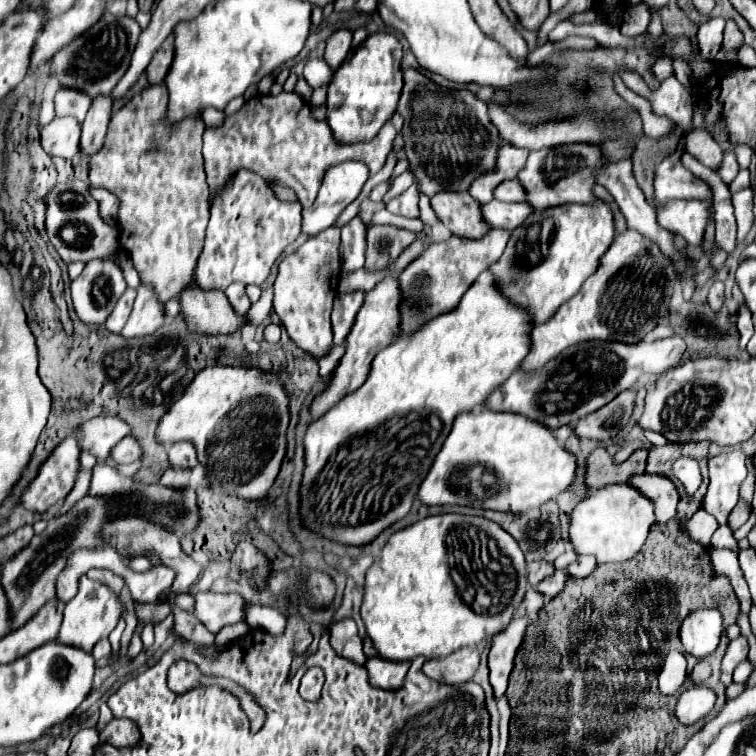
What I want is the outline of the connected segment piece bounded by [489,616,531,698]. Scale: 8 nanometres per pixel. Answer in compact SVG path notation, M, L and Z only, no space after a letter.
M521 616L513 620L503 632L493 636L493 646L489 652L489 680L495 690L495 696L501 698L509 686L509 674L513 670L513 660L523 644L525 630L531 624L529 616Z

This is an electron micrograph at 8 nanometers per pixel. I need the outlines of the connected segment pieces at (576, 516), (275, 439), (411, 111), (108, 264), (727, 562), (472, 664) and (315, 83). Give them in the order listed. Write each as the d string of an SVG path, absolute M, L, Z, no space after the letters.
M609 484L581 500L573 514L569 536L577 554L593 554L599 564L623 562L633 558L647 540L649 526L655 522L655 504L631 484Z
M211 366L203 368L191 384L183 390L181 398L169 406L159 418L155 438L159 444L175 444L181 440L193 442L199 462L209 470L209 484L213 490L239 496L247 502L257 502L267 496L273 480L279 474L281 460L285 456L287 424L289 424L289 400L275 376L265 376L259 368L243 366Z
M415 68L403 70L403 92L399 98L397 112L405 118L403 124L403 142L405 142L405 154L409 160L409 170L413 172L419 192L427 194L429 198L439 192L465 192L469 190L471 182L479 176L487 174L495 168L497 152L501 146L499 130L491 128L491 120L487 116L487 104L479 100L471 90L447 90L437 84L433 84L429 78L425 78Z
M89 260L81 276L71 282L77 316L85 324L103 324L125 286L121 268L113 260Z
M709 546L709 556L711 556L713 570L717 574L727 576L731 580L731 586L733 586L737 598L739 598L741 610L743 612L749 612L749 608L751 608L751 594L749 594L749 586L745 582L743 570L741 570L739 560L737 560L737 552L735 550L729 550L729 548Z
M461 648L447 658L427 660L423 664L423 672L443 684L463 684L473 678L479 666L479 652L473 648Z
M313 58L313 60L307 62L307 66L305 66L305 70L303 70L303 76L305 76L305 80L307 80L313 88L319 88L319 86L331 82L333 72L327 68L327 62L325 62L325 60Z

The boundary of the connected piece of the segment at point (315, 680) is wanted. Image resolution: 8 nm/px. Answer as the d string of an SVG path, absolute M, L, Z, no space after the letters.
M319 667L310 668L302 677L299 686L300 696L307 701L317 701L321 696L325 676Z

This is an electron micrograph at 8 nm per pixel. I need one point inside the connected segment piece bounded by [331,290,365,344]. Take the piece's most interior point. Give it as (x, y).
(348, 303)

